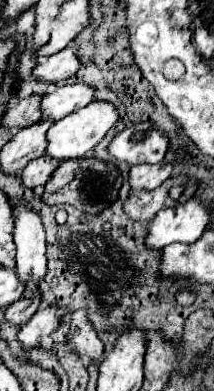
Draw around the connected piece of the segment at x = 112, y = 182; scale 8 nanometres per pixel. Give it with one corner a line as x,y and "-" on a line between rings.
93,157
67,159
59,165
59,169
53,173
53,177
45,183
43,201
49,205
67,203
67,205
77,207
83,213
101,215
113,201
117,201
121,185
123,185
123,177
113,161
103,161
97,157
95,159

